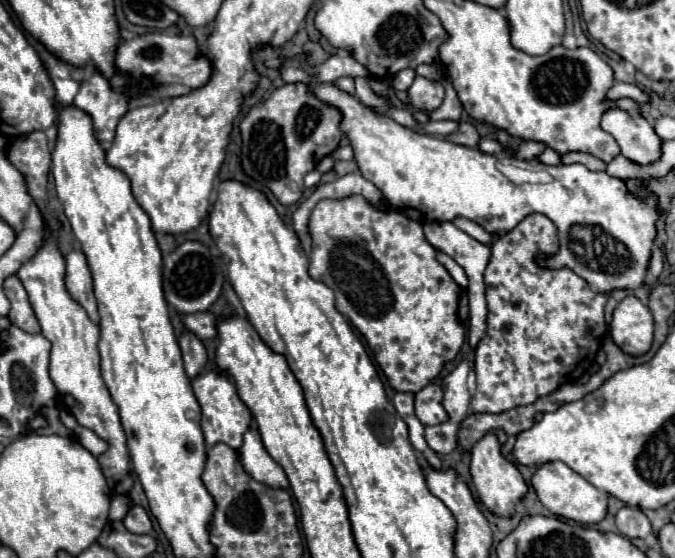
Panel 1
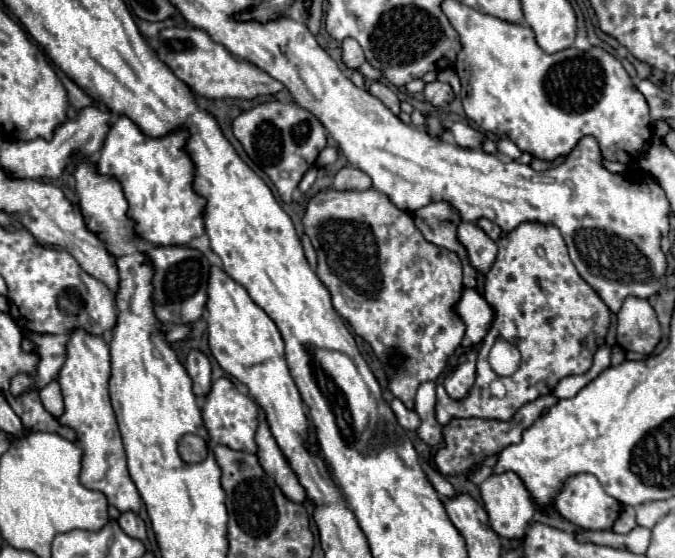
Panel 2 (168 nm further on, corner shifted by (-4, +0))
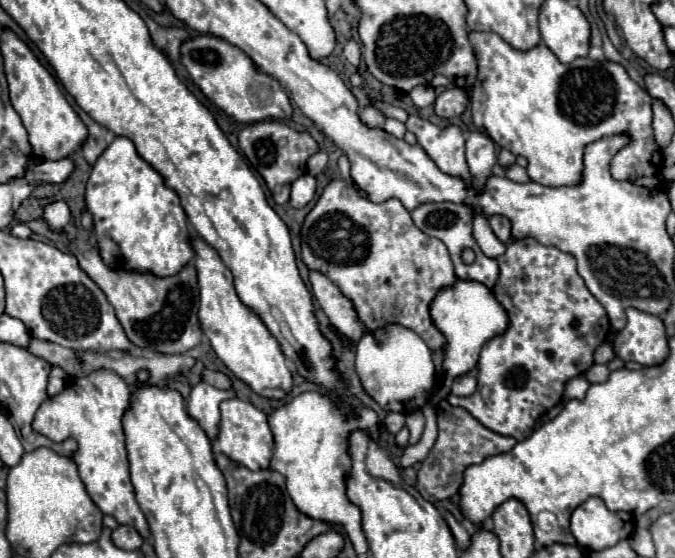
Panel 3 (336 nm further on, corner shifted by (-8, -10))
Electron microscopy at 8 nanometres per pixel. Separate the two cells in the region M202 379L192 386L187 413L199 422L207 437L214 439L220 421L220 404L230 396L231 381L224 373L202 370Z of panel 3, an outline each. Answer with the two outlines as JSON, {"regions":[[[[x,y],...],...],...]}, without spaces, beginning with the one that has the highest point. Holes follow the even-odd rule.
{"regions":[[[[203,369],[202,371],[202,379],[206,382],[215,385],[215,388],[220,388],[220,390],[230,390],[232,382],[224,373],[213,372],[211,369]]],[[[204,379],[192,386],[186,401],[187,413],[199,422],[207,437],[214,439],[220,421],[220,404],[228,399],[230,390],[215,388]]]]}

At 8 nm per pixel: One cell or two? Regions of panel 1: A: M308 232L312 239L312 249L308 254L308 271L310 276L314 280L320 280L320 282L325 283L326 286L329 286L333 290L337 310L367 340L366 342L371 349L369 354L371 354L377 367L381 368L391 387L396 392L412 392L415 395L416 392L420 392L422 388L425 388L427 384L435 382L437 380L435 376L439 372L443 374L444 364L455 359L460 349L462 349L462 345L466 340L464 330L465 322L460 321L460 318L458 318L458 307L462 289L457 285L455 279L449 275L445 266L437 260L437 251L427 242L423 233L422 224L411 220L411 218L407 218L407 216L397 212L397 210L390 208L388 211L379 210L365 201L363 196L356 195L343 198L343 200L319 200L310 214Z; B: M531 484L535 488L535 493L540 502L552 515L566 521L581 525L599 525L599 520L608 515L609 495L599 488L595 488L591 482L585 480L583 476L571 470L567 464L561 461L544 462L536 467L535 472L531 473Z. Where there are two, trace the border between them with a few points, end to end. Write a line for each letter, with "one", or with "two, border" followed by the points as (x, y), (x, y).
A: one
B: one

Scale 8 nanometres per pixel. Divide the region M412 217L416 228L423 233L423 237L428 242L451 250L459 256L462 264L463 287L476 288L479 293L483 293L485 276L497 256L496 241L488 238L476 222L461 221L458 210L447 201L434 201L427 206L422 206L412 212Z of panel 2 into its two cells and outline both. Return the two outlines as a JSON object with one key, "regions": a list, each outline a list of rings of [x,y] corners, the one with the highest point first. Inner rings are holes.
{"regions":[[[[434,201],[412,212],[414,224],[428,242],[451,250],[457,254],[462,264],[464,288],[478,286],[478,272],[468,258],[467,249],[458,238],[461,222],[458,210],[447,201]]],[[[461,221],[458,227],[458,238],[467,249],[468,258],[478,272],[476,289],[479,293],[483,293],[485,276],[497,256],[497,243],[488,238],[476,222]]]]}

